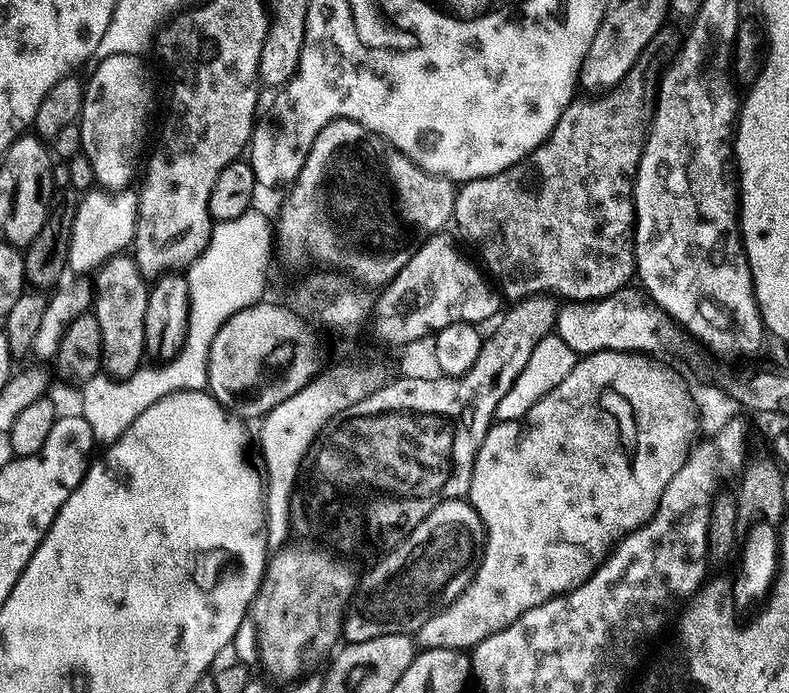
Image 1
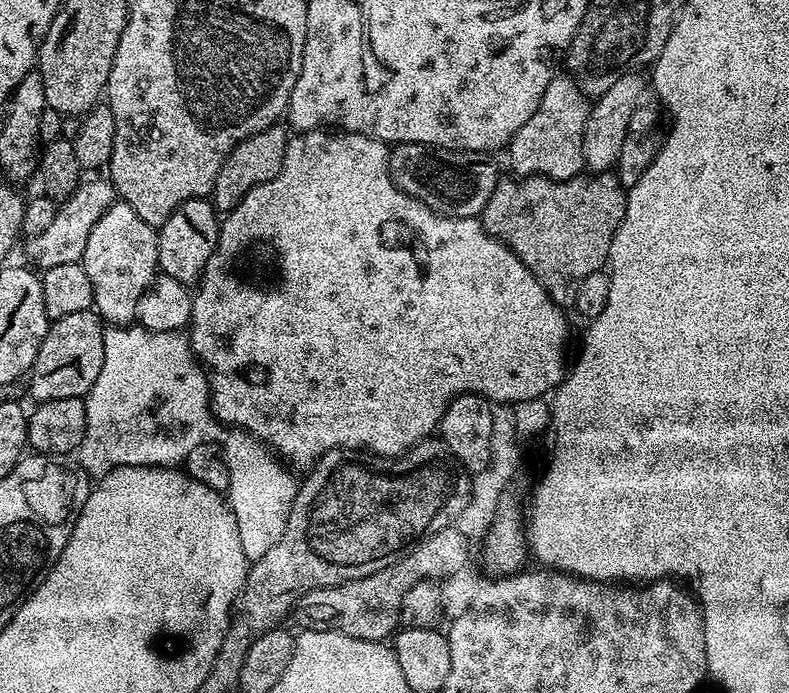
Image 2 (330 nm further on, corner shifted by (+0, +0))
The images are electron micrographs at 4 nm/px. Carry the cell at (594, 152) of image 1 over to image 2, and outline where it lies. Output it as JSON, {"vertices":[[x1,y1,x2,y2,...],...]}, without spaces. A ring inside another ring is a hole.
{"vertices":[[611,171,581,174,569,180,552,180,548,176,511,179,497,179,496,189,490,194,482,213,484,229,522,261,553,302,569,306,580,292,580,283,605,267,612,236,624,217,625,185]]}

